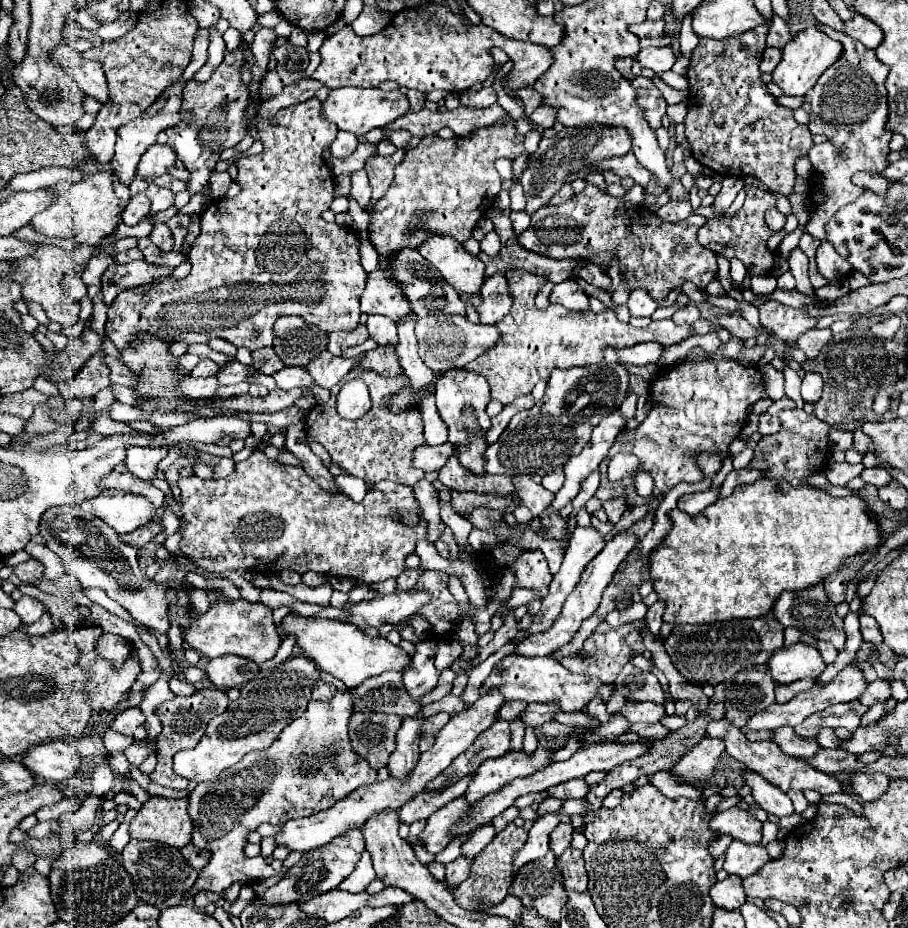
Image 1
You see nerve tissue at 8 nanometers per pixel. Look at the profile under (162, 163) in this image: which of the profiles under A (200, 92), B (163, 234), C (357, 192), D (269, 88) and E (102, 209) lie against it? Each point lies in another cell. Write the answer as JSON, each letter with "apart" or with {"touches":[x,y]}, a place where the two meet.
{"A":{"touches":[173,150]},"B":"apart","C":"apart","D":"apart","E":"apart"}

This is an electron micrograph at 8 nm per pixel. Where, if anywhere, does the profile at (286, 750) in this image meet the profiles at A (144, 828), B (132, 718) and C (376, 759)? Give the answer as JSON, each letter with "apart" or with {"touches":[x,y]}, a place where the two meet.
{"A":{"touches":[190,818]},"B":"apart","C":{"touches":[353,750]}}

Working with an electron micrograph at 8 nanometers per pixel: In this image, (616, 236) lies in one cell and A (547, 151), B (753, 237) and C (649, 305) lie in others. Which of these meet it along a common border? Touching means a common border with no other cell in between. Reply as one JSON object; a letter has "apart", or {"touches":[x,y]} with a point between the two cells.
{"A":{"touches":[538,209]},"B":{"touches":[701,243]},"C":{"touches":[649,293]}}

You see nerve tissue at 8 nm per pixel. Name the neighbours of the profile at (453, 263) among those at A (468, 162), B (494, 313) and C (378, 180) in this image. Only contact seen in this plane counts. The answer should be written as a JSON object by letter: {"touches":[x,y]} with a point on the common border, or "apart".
{"A":{"touches":[442,235]},"B":{"touches":[482,285]},"C":"apart"}

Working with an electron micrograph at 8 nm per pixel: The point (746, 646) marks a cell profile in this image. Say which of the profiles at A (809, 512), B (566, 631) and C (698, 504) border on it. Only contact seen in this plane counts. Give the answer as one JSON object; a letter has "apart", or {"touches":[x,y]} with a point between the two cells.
{"A":{"touches":[723,620]},"B":"apart","C":"apart"}

